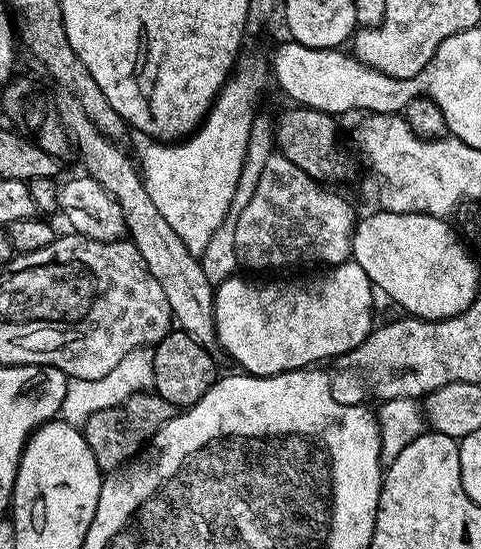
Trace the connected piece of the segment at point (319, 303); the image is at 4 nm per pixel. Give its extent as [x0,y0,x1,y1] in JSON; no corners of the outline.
[214,260,376,378]

